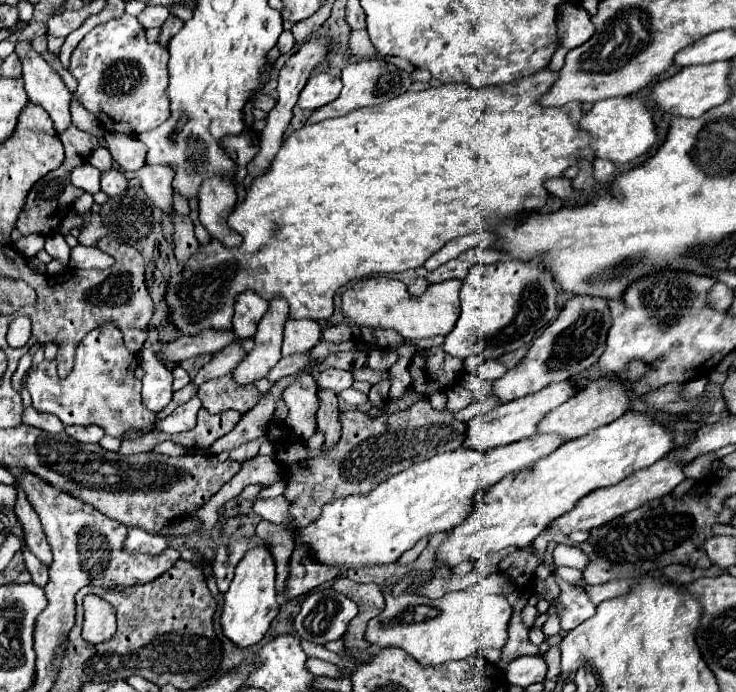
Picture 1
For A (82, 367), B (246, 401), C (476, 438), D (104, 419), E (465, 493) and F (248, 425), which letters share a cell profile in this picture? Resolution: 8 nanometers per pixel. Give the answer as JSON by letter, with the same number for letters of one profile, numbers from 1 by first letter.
{"A":1,"B":2,"C":3,"D":1,"E":4,"F":5}

